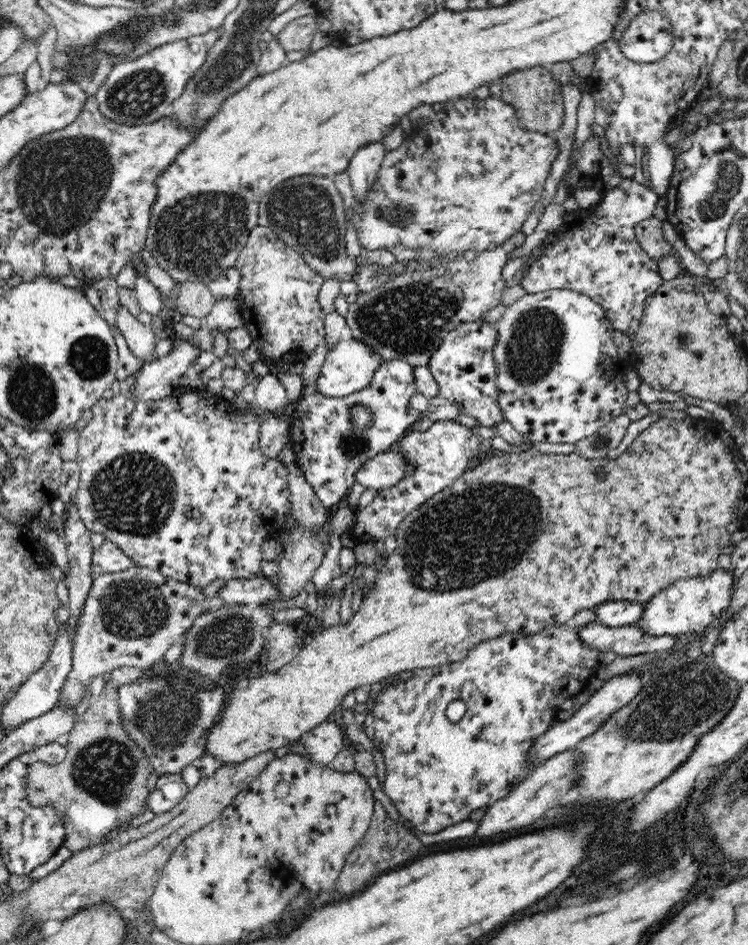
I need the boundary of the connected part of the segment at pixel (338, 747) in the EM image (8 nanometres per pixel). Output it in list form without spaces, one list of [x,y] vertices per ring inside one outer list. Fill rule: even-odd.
[[[324,721],[310,731],[304,742],[311,761],[322,766],[330,766],[338,754],[345,748],[346,731],[334,722]]]

